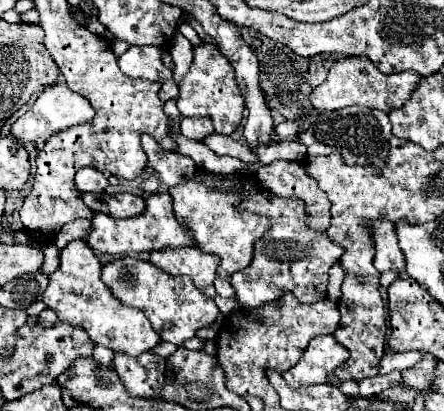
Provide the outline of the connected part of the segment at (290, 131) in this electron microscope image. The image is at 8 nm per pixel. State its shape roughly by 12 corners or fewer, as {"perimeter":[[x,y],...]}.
{"perimeter":[[299,118],[281,122],[275,128],[281,140],[299,134]]}

